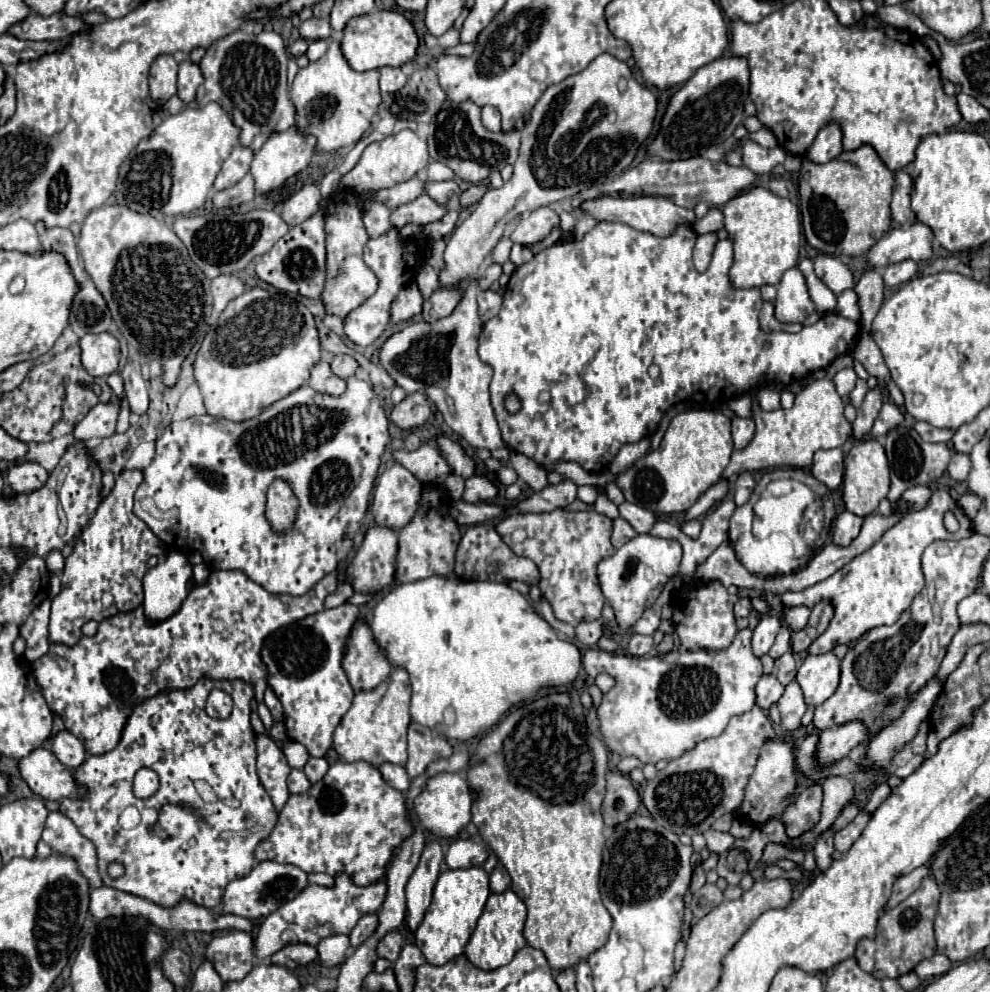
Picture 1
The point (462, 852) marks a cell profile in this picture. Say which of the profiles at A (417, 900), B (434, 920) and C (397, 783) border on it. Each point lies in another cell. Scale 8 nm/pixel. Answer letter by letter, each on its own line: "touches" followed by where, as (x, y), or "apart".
A: touches (443, 858)
B: touches (464, 867)
C: apart

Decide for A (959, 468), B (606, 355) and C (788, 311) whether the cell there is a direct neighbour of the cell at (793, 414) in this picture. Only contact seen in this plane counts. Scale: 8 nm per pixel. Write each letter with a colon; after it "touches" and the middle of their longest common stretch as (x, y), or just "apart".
A: apart
B: touches (836, 358)
C: apart

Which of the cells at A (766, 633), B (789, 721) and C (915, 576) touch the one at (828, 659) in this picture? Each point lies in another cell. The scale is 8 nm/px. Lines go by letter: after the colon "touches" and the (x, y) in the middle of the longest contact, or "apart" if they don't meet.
A: apart
B: touches (802, 692)
C: touches (820, 653)

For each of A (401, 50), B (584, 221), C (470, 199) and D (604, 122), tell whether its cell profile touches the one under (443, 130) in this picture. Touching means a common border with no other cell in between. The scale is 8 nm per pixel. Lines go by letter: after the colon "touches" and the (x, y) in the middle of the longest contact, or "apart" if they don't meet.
A: apart
B: apart
C: touches (477, 182)
D: touches (518, 149)

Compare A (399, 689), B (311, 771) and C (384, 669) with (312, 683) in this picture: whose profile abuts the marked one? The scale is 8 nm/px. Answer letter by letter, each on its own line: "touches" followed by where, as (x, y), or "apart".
A: touches (340, 720)
B: touches (318, 757)
C: touches (344, 655)

